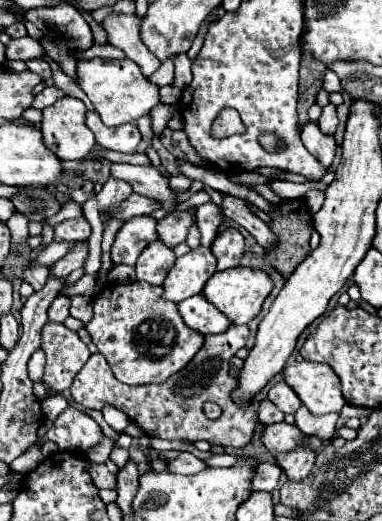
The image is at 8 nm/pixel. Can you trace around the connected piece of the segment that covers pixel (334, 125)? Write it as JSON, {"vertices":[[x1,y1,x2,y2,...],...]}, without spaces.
{"vertices":[[328,103,328,105,322,109,322,115,320,115,320,119,318,119,318,125,320,125,322,133,334,137,334,135,336,135,336,129,338,129,338,123,340,123,340,119,338,119,338,115,336,115,336,107,334,107,332,103]]}

